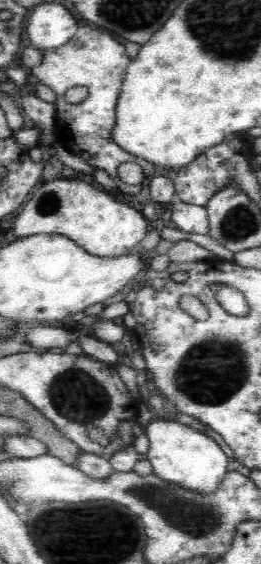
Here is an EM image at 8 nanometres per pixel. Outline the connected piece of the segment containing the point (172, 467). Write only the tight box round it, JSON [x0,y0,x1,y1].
[144,419,229,494]

